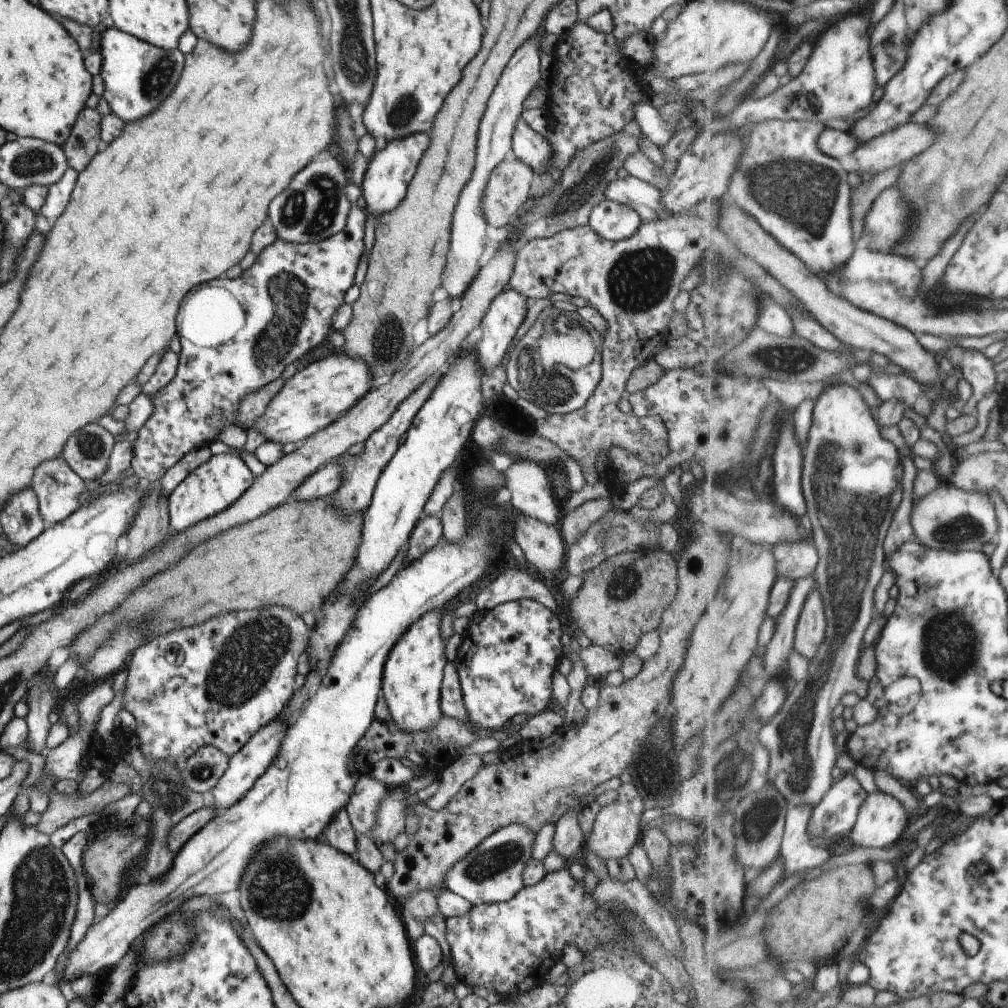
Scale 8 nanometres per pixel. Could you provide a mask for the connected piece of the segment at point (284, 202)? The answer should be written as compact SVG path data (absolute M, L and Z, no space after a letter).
M327 154L321 160L309 162L309 166L305 166L305 170L295 174L295 178L291 178L287 188L269 202L267 222L273 224L273 230L275 230L277 239L281 239L286 243L309 244L321 242L321 240L325 240L339 232L345 226L347 212L351 208L351 204L345 195L345 188L350 182L349 174L344 165L335 160L335 158L327 156Z

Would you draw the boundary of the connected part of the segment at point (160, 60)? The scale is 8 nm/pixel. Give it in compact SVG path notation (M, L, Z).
M115 26L101 32L97 50L101 54L98 74L103 82L102 97L110 112L123 122L137 122L151 114L163 102L163 98L171 94L183 66L183 54L177 48L155 48L127 32L119 32Z

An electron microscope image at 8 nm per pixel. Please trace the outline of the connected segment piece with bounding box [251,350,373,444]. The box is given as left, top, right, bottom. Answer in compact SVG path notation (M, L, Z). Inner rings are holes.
M339 350L332 353L318 361L311 360L305 368L285 380L281 390L269 400L265 412L251 425L257 434L263 436L263 440L298 444L345 416L357 400L373 389L373 378L363 360L349 358Z

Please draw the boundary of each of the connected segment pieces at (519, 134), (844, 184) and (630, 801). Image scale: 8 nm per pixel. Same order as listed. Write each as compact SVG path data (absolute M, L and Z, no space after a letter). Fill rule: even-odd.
M522 118L515 123L512 150L516 159L527 164L535 174L541 174L549 166L551 152L553 152L553 148L549 148L546 137L530 129Z
M769 119L755 124L755 128L744 125L741 134L749 138L741 164L733 174L729 186L729 199L750 214L769 234L772 234L787 250L791 250L817 274L835 274L851 258L859 245L856 242L853 211L851 173L843 168L836 158L821 150L819 138L826 129L825 124L815 121Z
M630 782L617 786L615 791L617 793L616 798L599 809L592 830L585 835L585 842L583 843L589 852L593 852L595 856L599 856L604 861L607 858L626 856L631 847L639 842L641 836L641 828L638 825L641 812L644 810L641 797Z

